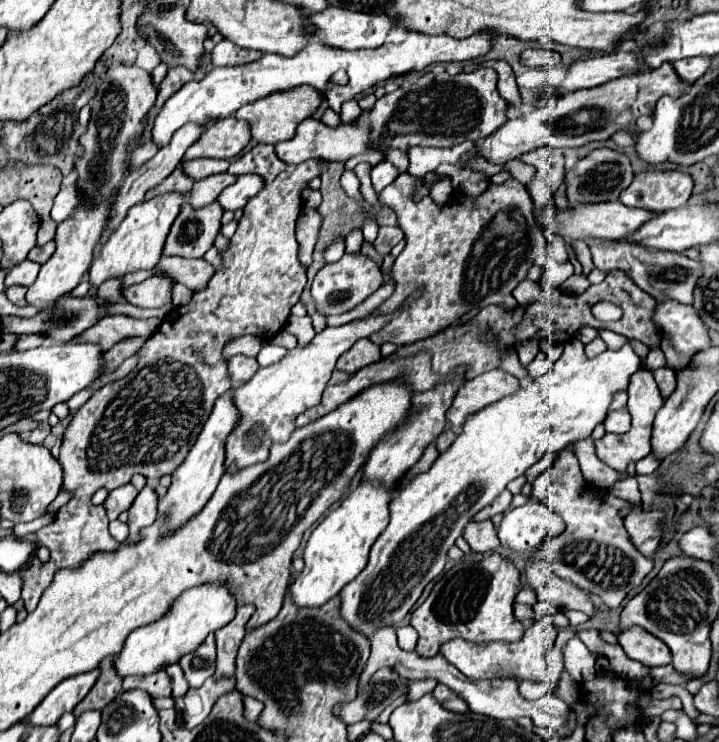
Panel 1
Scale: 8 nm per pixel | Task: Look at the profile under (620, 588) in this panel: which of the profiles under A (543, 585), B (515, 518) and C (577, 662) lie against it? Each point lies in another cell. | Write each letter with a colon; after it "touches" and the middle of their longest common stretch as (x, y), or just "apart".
A: touches (564, 578)
B: touches (557, 514)
C: apart

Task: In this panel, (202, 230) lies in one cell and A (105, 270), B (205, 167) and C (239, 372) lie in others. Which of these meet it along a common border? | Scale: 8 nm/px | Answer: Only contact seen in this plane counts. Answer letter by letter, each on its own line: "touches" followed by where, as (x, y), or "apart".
A: touches (171, 225)
B: apart
C: apart

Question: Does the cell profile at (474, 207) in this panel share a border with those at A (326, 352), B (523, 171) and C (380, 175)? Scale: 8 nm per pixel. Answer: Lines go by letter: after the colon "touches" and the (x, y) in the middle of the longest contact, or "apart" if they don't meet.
A: touches (384, 324)
B: touches (518, 181)
C: touches (390, 184)

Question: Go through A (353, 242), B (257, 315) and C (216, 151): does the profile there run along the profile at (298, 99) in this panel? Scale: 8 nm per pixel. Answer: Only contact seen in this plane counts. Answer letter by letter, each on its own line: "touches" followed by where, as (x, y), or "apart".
A: apart
B: touches (263, 143)
C: touches (248, 123)

